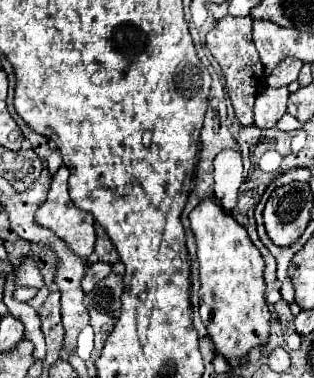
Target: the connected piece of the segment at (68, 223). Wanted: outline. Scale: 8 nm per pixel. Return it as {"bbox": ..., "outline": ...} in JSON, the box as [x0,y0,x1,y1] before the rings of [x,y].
{"bbox":[35,165,95,259],"outline":[[[63,165],[55,177],[53,177],[53,183],[51,183],[51,189],[49,189],[49,195],[47,195],[47,201],[37,209],[35,213],[35,223],[39,227],[45,227],[45,229],[51,229],[61,241],[67,243],[67,247],[81,259],[87,259],[91,253],[93,253],[93,247],[95,247],[95,219],[91,217],[91,213],[79,209],[73,205],[71,197],[69,197],[69,191],[67,191],[67,179],[69,179],[69,169]]]}

